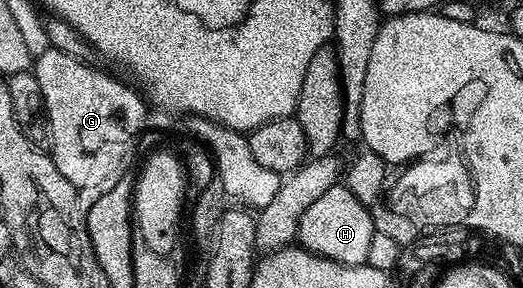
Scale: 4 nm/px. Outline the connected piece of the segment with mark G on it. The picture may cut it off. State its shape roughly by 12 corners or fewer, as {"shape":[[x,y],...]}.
{"shape":[[48,49],[51,154],[78,192],[122,182],[147,103]]}

